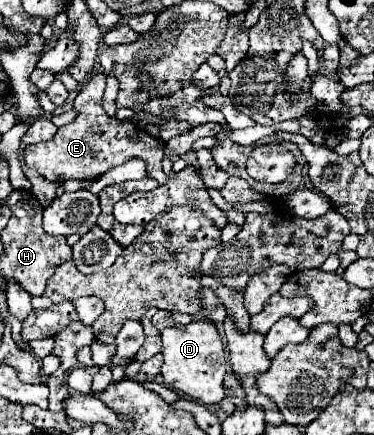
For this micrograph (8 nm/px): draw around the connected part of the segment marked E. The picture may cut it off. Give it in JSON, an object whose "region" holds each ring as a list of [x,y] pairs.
{"region":[[[99,71],[81,87],[79,95],[75,97],[75,109],[79,109],[77,119],[61,127],[51,141],[27,145],[23,155],[25,165],[37,169],[45,179],[59,183],[65,179],[95,179],[107,173],[109,169],[123,165],[129,159],[143,159],[147,163],[147,175],[163,183],[165,173],[161,171],[161,159],[165,143],[159,137],[149,135],[147,131],[129,125],[129,121],[121,123],[119,119],[111,119],[101,107],[103,91],[105,91],[105,75]]]}

